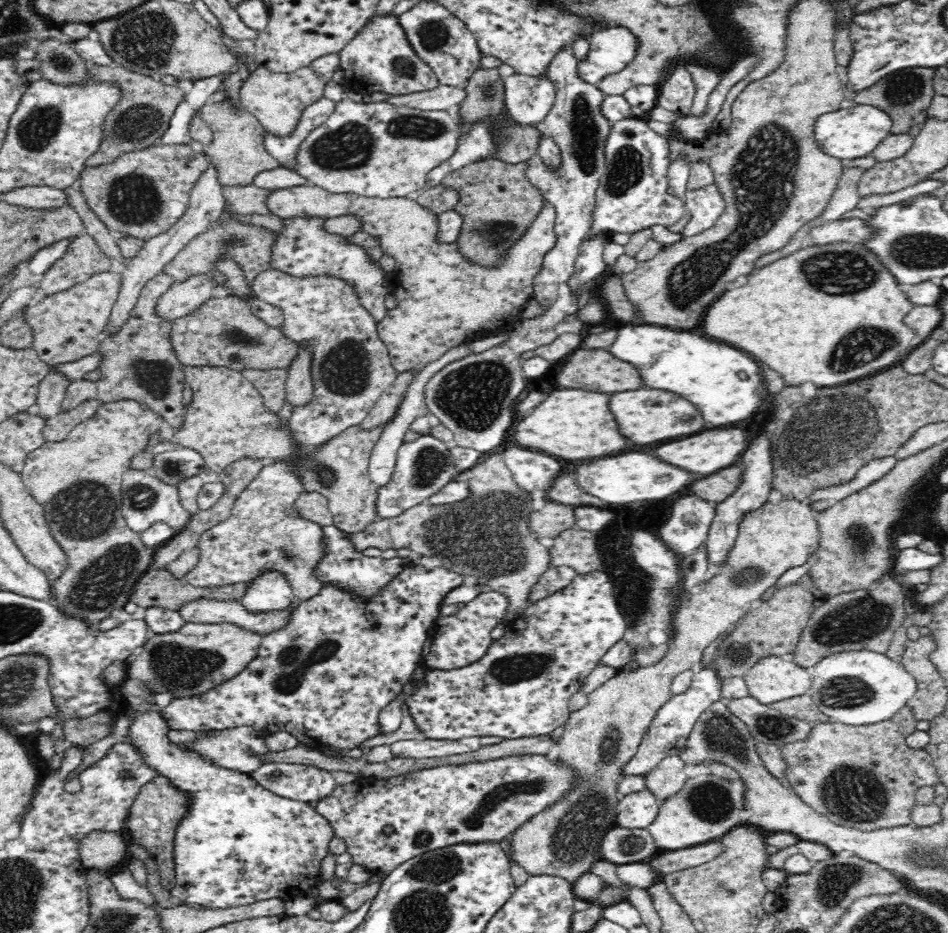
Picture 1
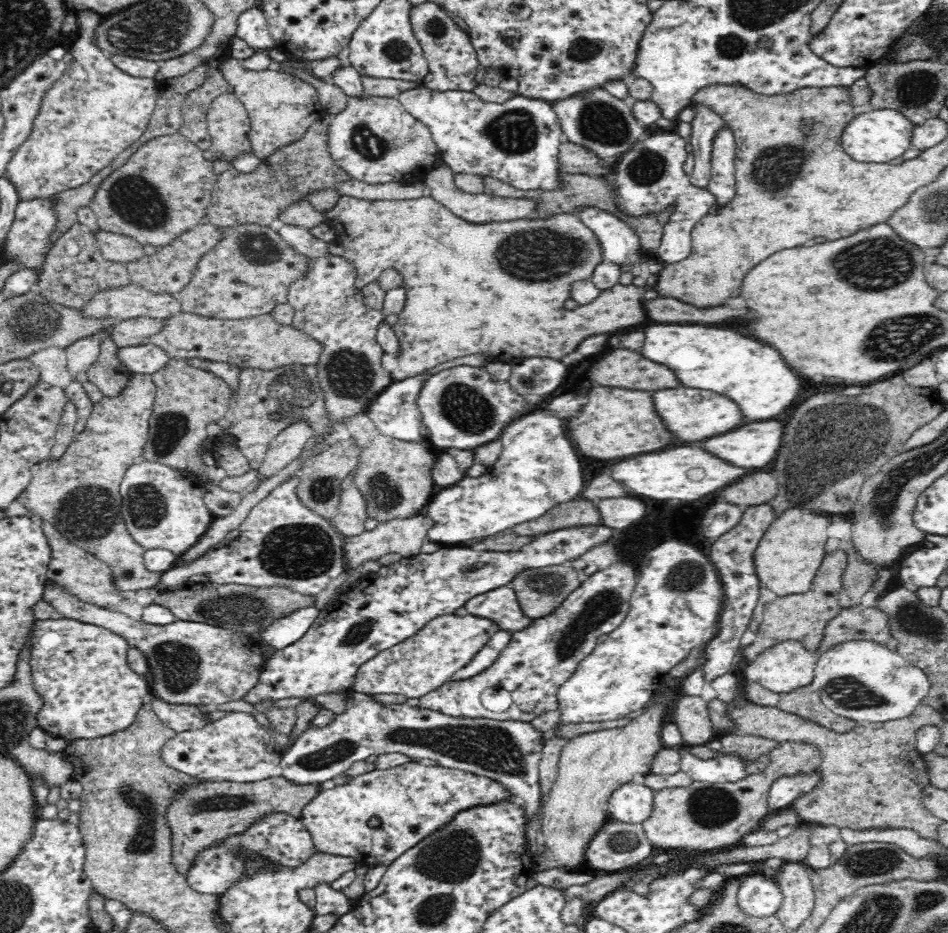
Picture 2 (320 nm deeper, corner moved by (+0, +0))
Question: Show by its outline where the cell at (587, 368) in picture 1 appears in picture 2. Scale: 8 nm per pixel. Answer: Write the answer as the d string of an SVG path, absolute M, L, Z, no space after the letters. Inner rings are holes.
M614 350L604 360L590 368L590 380L602 386L638 388L638 390L664 390L678 388L678 378L670 368L654 364L632 350Z

